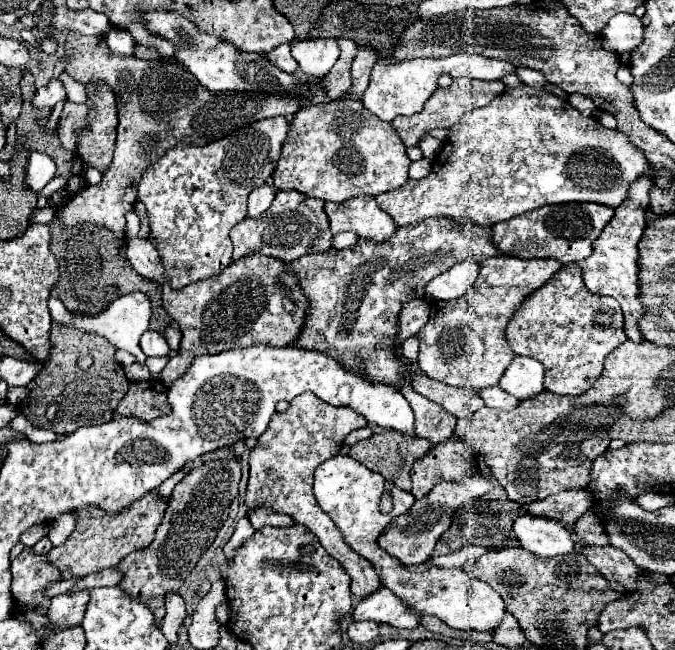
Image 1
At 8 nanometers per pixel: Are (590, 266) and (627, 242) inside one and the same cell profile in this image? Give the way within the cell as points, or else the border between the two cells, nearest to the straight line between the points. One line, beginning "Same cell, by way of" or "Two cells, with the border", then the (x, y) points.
Same cell, by way of (616, 259)

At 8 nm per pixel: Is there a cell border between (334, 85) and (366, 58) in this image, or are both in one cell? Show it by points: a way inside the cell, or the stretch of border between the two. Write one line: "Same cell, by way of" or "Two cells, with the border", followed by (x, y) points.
Two cells, with the border (348, 97), (350, 90), (353, 86), (351, 67), (352, 62), (354, 61), (356, 54), (358, 53), (358, 46)

